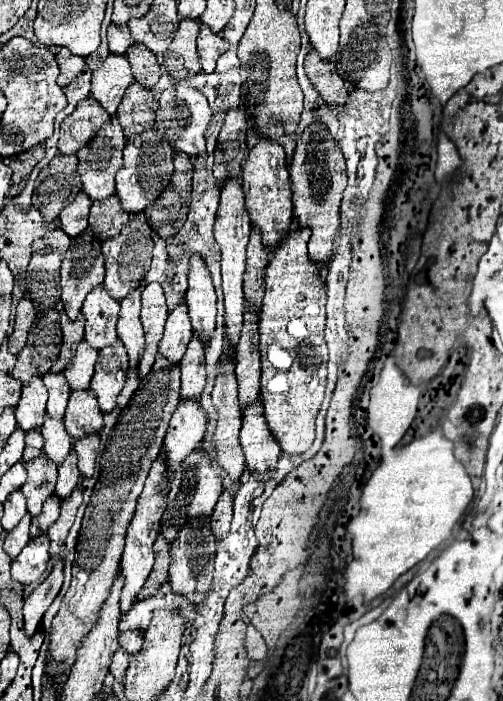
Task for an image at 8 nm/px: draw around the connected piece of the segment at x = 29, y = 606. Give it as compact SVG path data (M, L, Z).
M58 558L52 572L48 574L48 578L24 600L24 622L26 622L28 634L36 632L44 612L48 610L48 606L60 592L62 582L64 582L64 562L62 562L62 558Z

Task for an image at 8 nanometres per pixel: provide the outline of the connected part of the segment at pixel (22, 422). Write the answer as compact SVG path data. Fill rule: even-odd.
M34 376L30 384L22 388L22 398L16 406L16 420L24 432L42 426L46 414L46 400L48 392L44 388L44 382L40 376Z

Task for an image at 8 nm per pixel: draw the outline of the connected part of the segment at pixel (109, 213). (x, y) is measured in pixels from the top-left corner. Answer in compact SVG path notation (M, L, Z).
M116 194L104 200L94 200L90 208L90 230L100 238L112 238L118 236L122 226L128 222L128 212L120 206L120 200Z

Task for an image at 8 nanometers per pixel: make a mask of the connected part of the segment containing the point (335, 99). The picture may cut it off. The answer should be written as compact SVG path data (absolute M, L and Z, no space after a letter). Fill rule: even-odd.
M310 50L304 60L304 68L320 96L330 104L332 108L344 106L344 100L348 98L348 88L344 86L344 80L336 72L334 60L320 60L316 50Z

